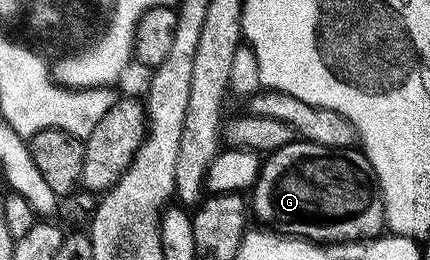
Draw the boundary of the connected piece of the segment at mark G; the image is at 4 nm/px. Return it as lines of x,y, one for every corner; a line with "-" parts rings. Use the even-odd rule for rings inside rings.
300,138
282,146
279,150
268,153
264,157
261,173
257,175
257,181
253,183
251,189
251,212
258,216
265,224
270,224
270,229
281,234
288,234
293,238
311,240
314,242
324,242
326,244
344,244
346,242
360,242
367,239
376,238
382,235
385,228
385,199
381,196
381,188
377,185
377,176
373,173
371,162
366,158
365,153
360,150
338,150
335,148
324,148
318,144
311,144
308,140

